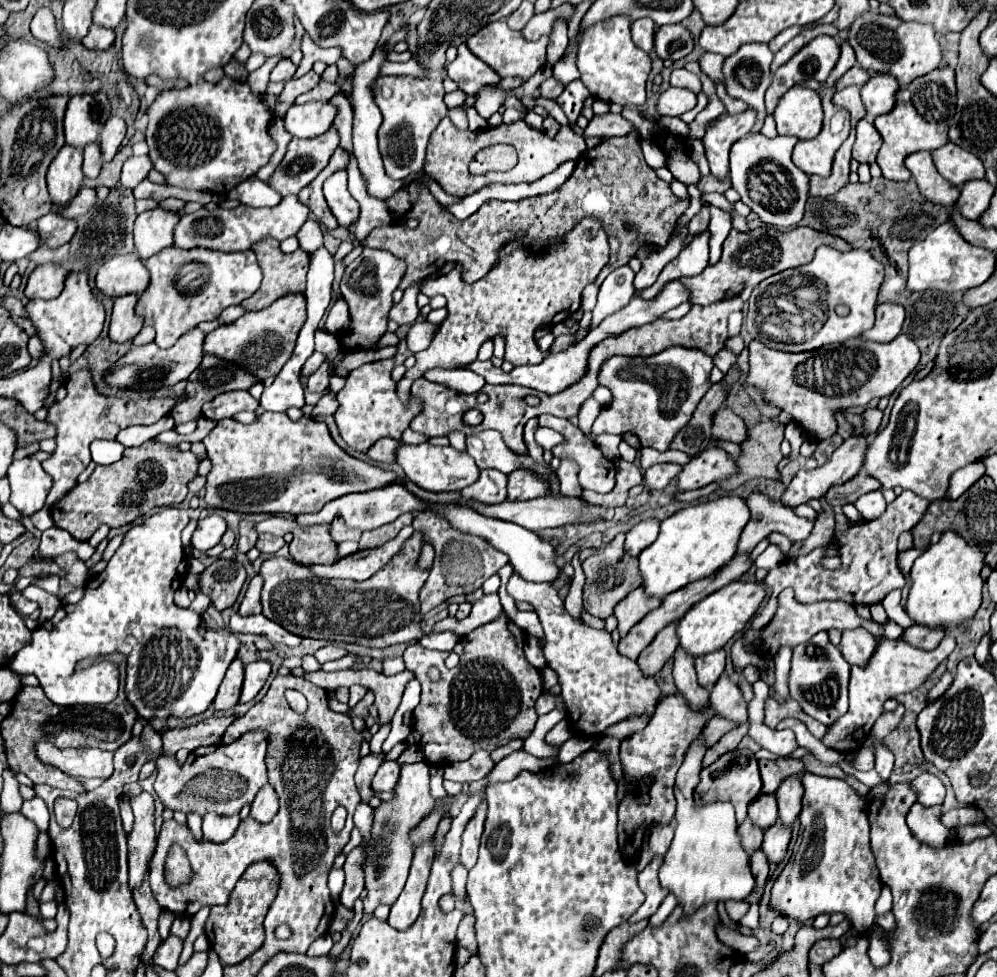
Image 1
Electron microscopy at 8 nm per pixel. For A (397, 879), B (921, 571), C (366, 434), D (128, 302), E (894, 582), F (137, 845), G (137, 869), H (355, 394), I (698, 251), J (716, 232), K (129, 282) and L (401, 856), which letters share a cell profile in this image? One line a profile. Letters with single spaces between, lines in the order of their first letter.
A L
B
C H
D
E
F G
I
J
K

